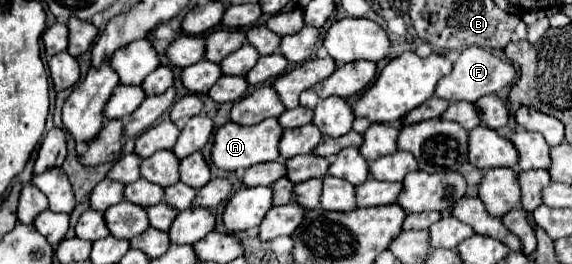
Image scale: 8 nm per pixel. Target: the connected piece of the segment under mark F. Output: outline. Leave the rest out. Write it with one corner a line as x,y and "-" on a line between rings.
470,46
470,48
466,48
466,50
460,54
458,62
454,64
452,74
444,76
444,78
438,82
438,86
436,86
436,96
438,96
438,98
444,98
444,100
450,100
450,102
452,102
452,100
476,102
478,98
482,98
482,96
486,96
486,94
494,94
494,92
502,90
504,86
514,84
514,80
516,80
516,68
514,68
510,62
498,58
496,54
492,54
492,52
484,50
484,48

